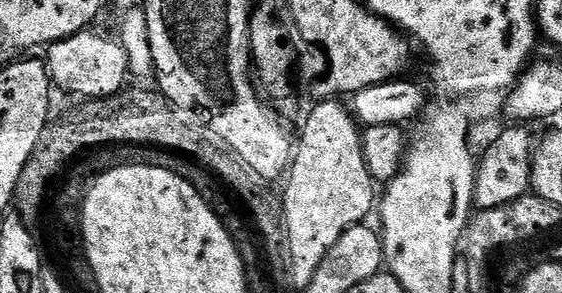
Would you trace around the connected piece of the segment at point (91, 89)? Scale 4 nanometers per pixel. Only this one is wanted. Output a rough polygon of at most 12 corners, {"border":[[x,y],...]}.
{"border":[[96,35],[49,44],[58,92],[88,101],[126,86],[129,66],[116,38]]}

